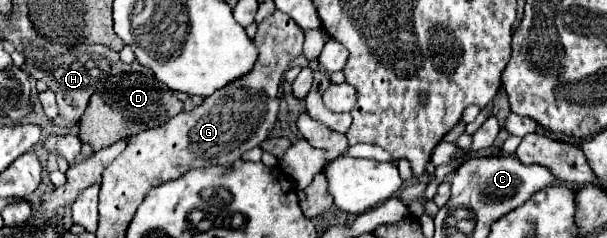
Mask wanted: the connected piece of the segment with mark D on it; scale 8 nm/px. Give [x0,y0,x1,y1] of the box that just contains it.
[78,72,184,150]

